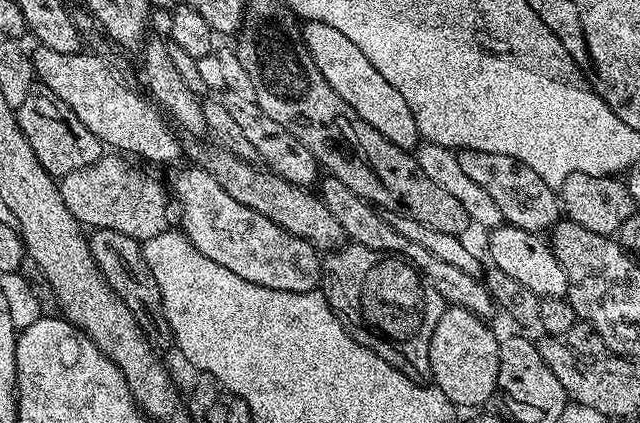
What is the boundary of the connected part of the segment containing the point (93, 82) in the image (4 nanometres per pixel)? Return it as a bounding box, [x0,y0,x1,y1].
[31,45,183,165]

